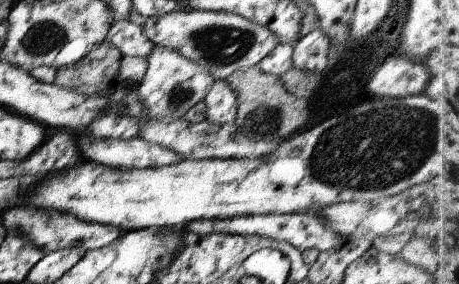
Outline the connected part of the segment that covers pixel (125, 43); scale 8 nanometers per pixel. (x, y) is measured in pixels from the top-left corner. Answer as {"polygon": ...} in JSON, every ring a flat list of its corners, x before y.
{"polygon":[[124,19,112,22,105,41,117,48,122,57,147,58,153,49,153,44,146,38,142,28]]}

